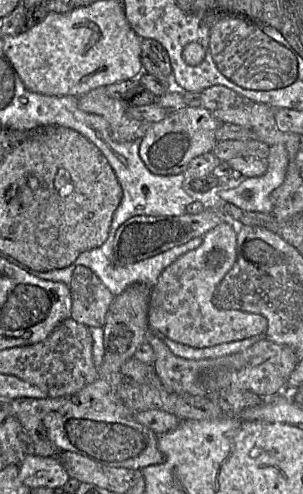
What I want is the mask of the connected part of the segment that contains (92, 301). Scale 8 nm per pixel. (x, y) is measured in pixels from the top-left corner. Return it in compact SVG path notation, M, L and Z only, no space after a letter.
M88 267L75 268L69 284L71 318L88 328L103 327L114 295Z

